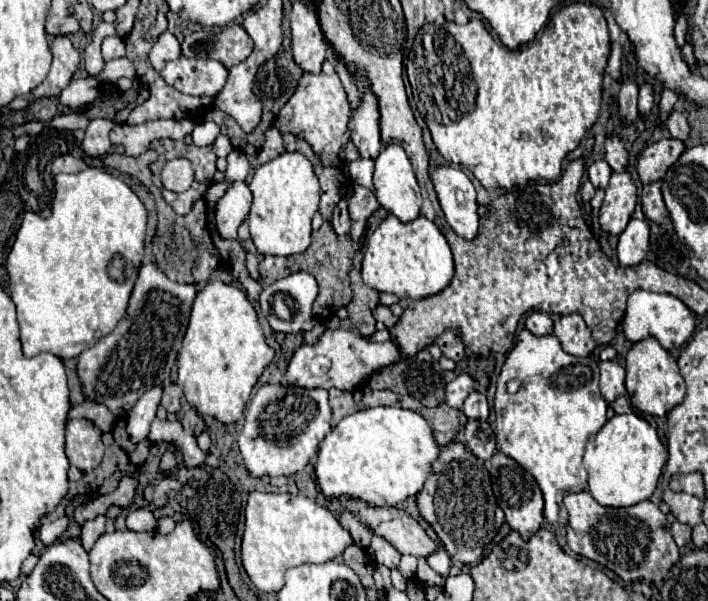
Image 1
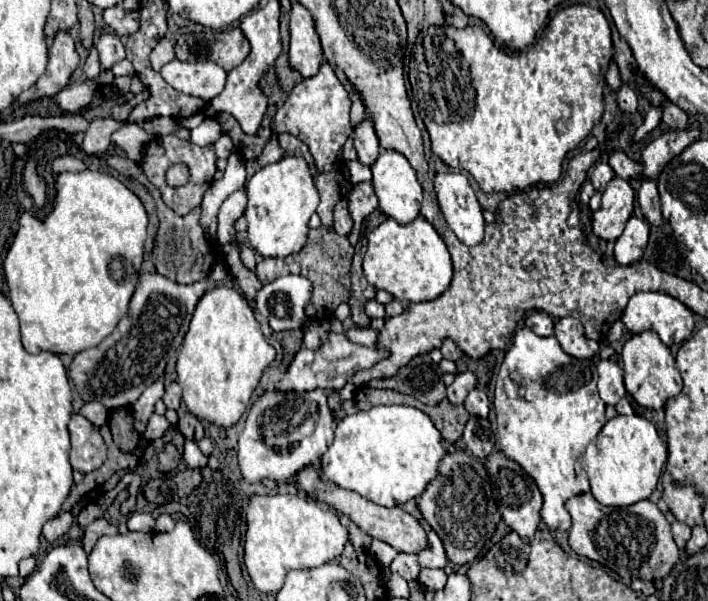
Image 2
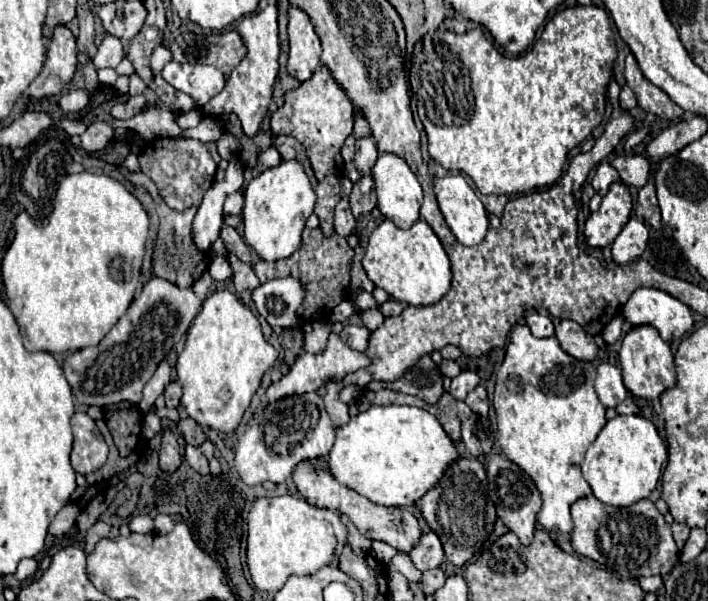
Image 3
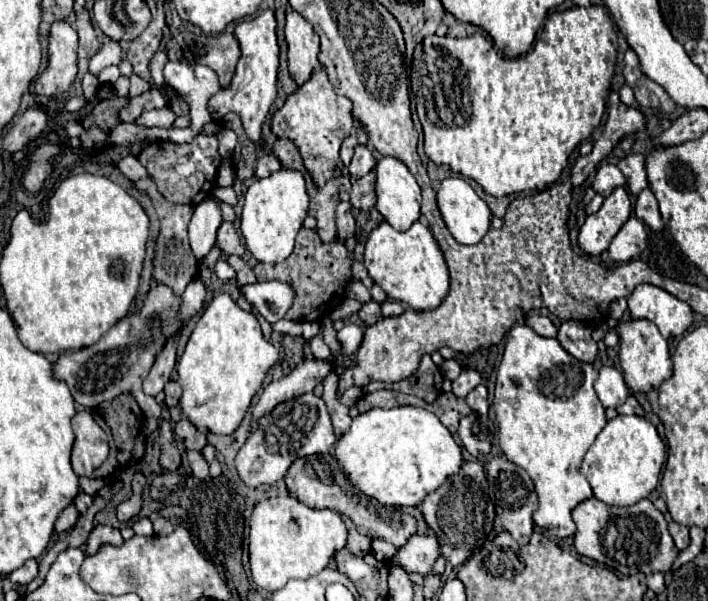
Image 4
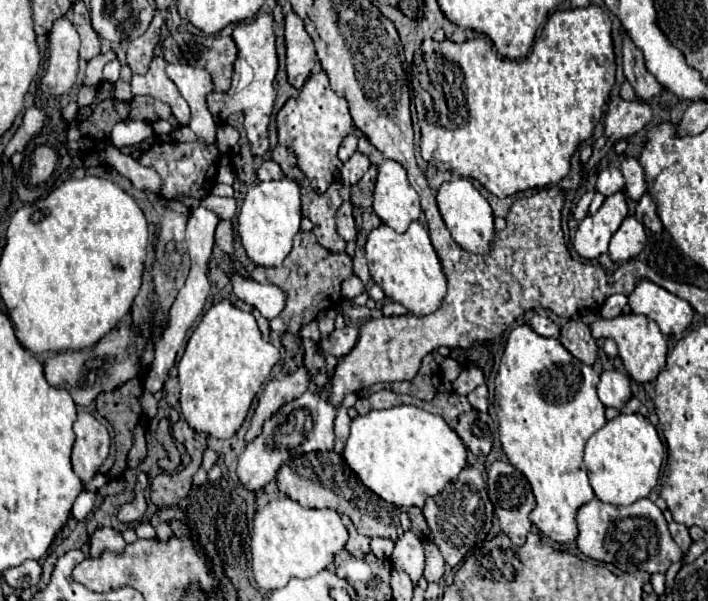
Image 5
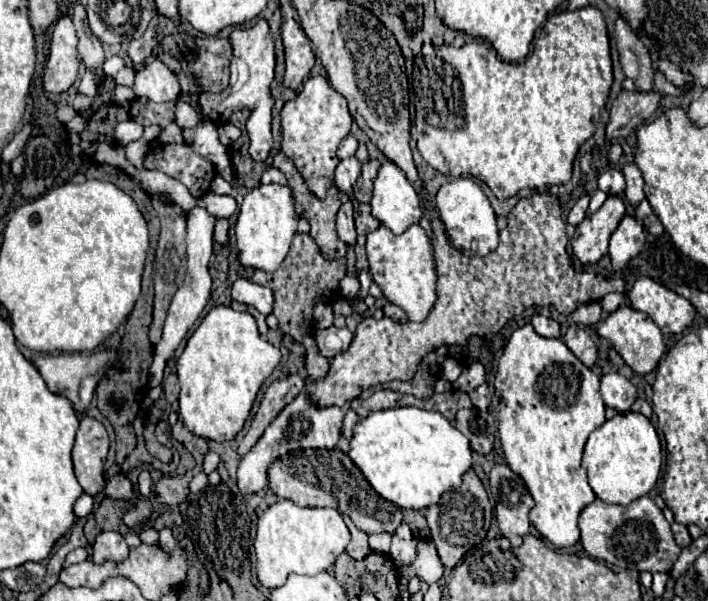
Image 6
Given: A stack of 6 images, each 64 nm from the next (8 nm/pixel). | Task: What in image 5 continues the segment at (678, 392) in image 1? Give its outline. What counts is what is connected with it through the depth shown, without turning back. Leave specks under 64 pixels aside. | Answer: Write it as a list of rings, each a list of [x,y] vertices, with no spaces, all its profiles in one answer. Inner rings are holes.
[[[620,314],[616,318],[600,318],[598,322],[594,322],[592,326],[592,336],[594,338],[600,338],[600,336],[606,336],[606,338],[612,338],[616,344],[618,344],[618,352],[620,352],[620,358],[630,374],[630,378],[634,378],[636,382],[650,382],[654,380],[660,370],[664,368],[666,364],[666,352],[668,352],[668,346],[666,346],[666,340],[658,328],[658,324],[654,320],[650,320],[648,316],[644,314]]]

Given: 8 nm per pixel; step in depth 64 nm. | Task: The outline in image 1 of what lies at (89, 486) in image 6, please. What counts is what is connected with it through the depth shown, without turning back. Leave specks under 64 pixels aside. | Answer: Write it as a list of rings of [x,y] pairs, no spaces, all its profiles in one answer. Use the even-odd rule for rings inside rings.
[[[86,418],[70,420],[66,426],[66,456],[78,470],[94,470],[104,456],[100,428]]]

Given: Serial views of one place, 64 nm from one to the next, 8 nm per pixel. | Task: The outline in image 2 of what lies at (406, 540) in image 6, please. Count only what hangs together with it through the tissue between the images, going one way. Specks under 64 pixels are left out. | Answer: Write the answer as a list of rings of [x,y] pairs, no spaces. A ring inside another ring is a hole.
[[[431,530],[427,533],[428,548],[420,550],[416,556],[418,556],[418,564],[422,568],[444,568],[448,564],[448,558],[446,558],[446,552],[444,552],[444,546],[438,538],[438,534]]]

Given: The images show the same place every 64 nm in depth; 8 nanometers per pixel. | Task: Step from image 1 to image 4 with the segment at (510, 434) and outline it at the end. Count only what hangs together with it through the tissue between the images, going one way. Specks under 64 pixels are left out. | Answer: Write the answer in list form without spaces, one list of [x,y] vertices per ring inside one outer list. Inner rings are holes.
[[[514,326],[506,340],[506,350],[496,374],[493,408],[498,421],[498,442],[502,452],[510,462],[524,468],[534,482],[534,490],[538,494],[538,510],[532,514],[536,526],[542,528],[546,536],[552,538],[568,538],[576,532],[576,524],[572,520],[572,510],[592,498],[592,488],[580,470],[582,458],[590,444],[596,440],[600,430],[606,424],[604,406],[600,404],[594,392],[594,380],[598,372],[592,364],[580,362],[570,356],[556,338],[536,336],[532,328]]]

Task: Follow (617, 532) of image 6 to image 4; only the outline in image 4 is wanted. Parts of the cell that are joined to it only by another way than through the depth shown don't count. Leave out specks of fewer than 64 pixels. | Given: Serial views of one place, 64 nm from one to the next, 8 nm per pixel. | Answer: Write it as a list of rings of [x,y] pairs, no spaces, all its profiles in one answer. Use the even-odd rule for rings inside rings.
[[[588,498],[578,504],[572,514],[578,526],[574,534],[574,546],[578,554],[606,564],[622,574],[668,572],[678,556],[676,544],[672,548],[672,536],[668,534],[664,516],[650,500],[640,500],[634,506],[620,508],[608,506],[596,498]]]

